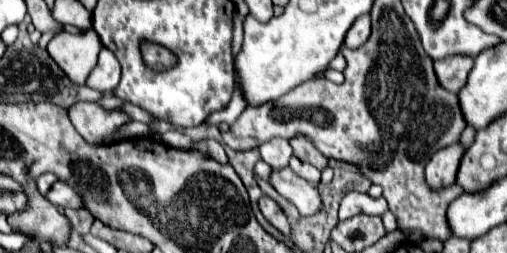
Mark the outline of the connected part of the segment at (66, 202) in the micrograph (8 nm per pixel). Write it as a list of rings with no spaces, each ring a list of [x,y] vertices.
[[[56,182],[52,186],[52,190],[46,194],[46,198],[54,204],[54,206],[62,206],[62,208],[84,208],[84,202],[80,198],[80,194],[64,182]]]

